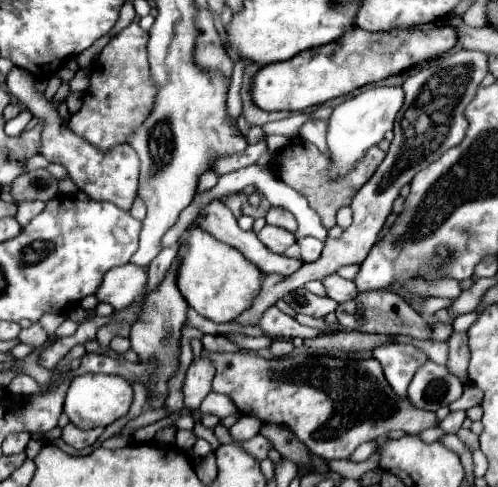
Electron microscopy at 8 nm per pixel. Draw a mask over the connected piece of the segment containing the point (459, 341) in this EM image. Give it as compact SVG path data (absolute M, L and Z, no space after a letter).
M454 332L448 338L448 362L446 362L446 368L450 370L450 374L458 376L460 382L464 382L464 378L468 374L468 360L470 360L468 336L466 336L466 332L462 332L462 334Z

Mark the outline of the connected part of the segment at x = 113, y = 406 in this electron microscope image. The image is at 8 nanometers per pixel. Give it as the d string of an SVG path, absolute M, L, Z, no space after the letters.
M84 374L72 378L64 402L64 412L70 416L70 422L76 424L78 428L96 428L96 426L108 426L116 422L118 418L126 416L130 410L130 404L134 400L132 386L126 378L118 374Z

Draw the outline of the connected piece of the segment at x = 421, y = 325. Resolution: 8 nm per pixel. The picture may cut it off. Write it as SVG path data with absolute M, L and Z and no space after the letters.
M376 290L376 292L362 292L354 296L348 302L338 304L336 320L344 326L344 330L358 330L358 332L378 332L378 334L404 334L418 340L430 338L430 328L426 326L426 320L410 310L410 304L404 302L400 296L388 292L388 290Z

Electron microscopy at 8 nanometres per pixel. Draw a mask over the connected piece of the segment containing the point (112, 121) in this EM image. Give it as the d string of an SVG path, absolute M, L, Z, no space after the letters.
M132 22L118 36L114 36L94 62L90 72L90 88L84 92L82 108L70 118L68 128L106 152L118 144L126 142L126 136L140 126L154 104L156 88L150 82L150 66L148 66L148 32L144 32L138 22Z

